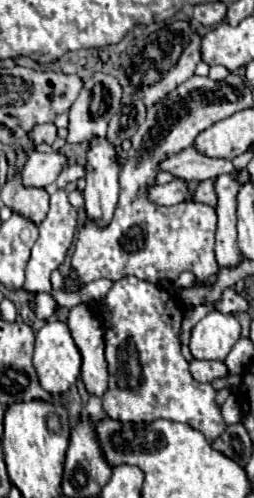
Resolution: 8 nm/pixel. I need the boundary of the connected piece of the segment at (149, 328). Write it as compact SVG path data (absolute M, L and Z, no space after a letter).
M135 276L121 278L103 298L105 308L109 310L107 318L107 334L105 334L105 356L109 364L109 386L103 394L103 410L109 418L119 422L153 422L159 418L171 422L185 422L197 430L201 430L209 444L213 444L227 428L221 418L221 408L215 402L217 392L211 384L197 382L189 372L189 362L181 354L179 330L183 320L183 310L175 302L175 298L159 288L157 284L139 280Z

